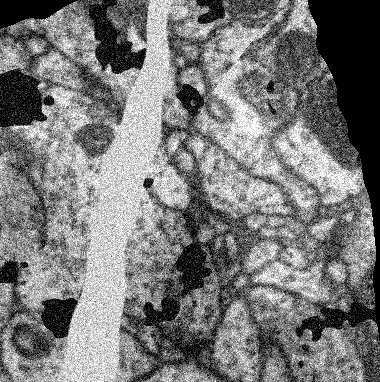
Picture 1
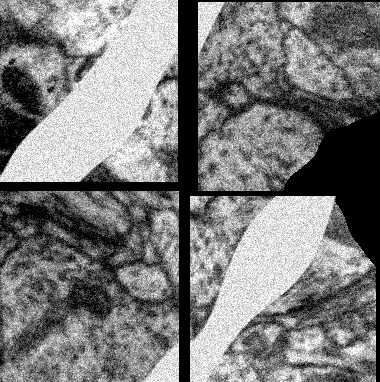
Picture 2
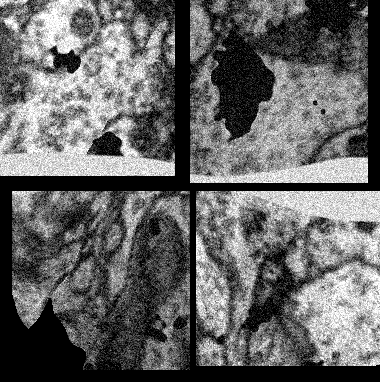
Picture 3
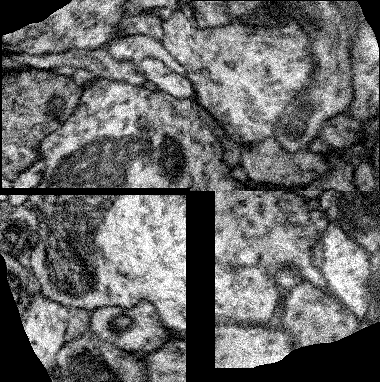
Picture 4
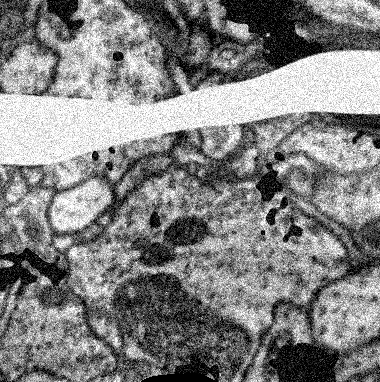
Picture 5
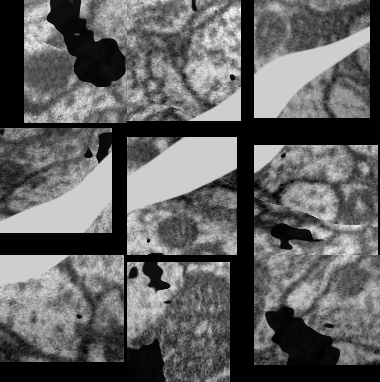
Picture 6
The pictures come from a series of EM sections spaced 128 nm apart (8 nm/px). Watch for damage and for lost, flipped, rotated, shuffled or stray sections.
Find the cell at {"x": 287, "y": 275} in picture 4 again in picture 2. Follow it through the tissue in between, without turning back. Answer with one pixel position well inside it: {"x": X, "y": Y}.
{"x": 233, "y": 95}

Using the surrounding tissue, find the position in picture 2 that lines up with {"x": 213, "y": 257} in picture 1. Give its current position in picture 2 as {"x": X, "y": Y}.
{"x": 247, "y": 362}

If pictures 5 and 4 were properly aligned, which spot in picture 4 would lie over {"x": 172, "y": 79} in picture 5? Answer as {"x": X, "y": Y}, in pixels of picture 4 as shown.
{"x": 269, "y": 124}

